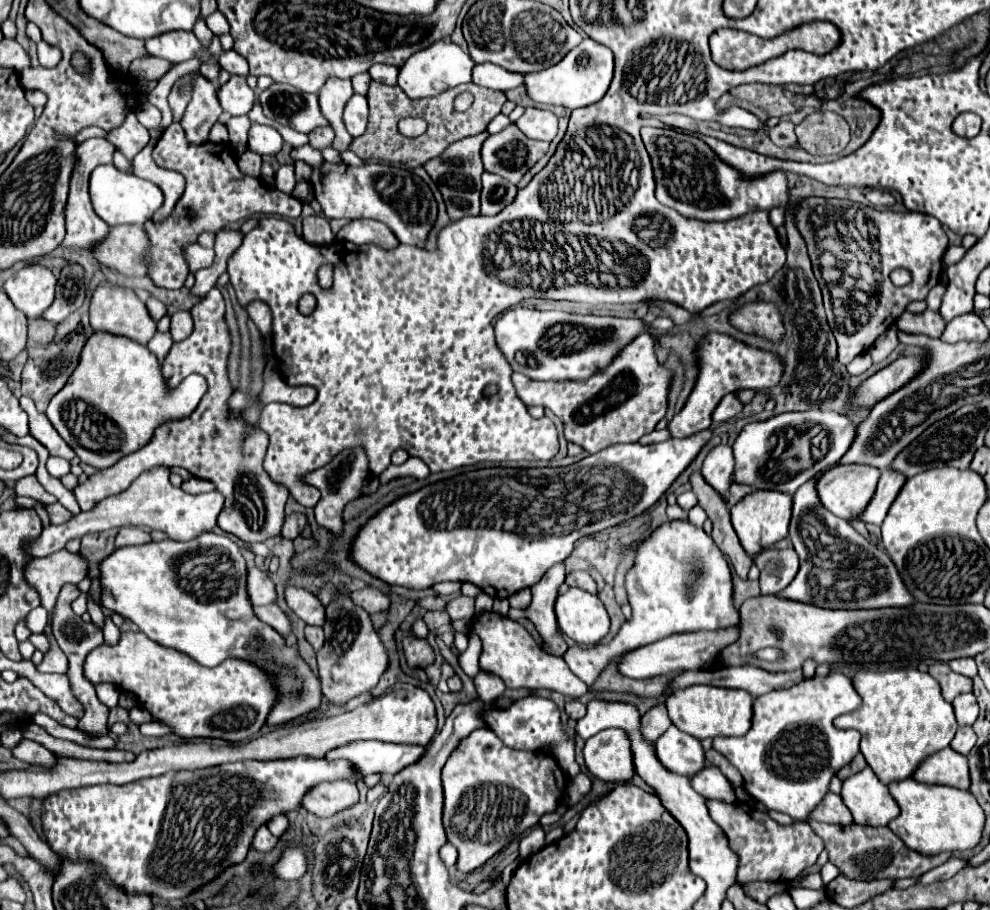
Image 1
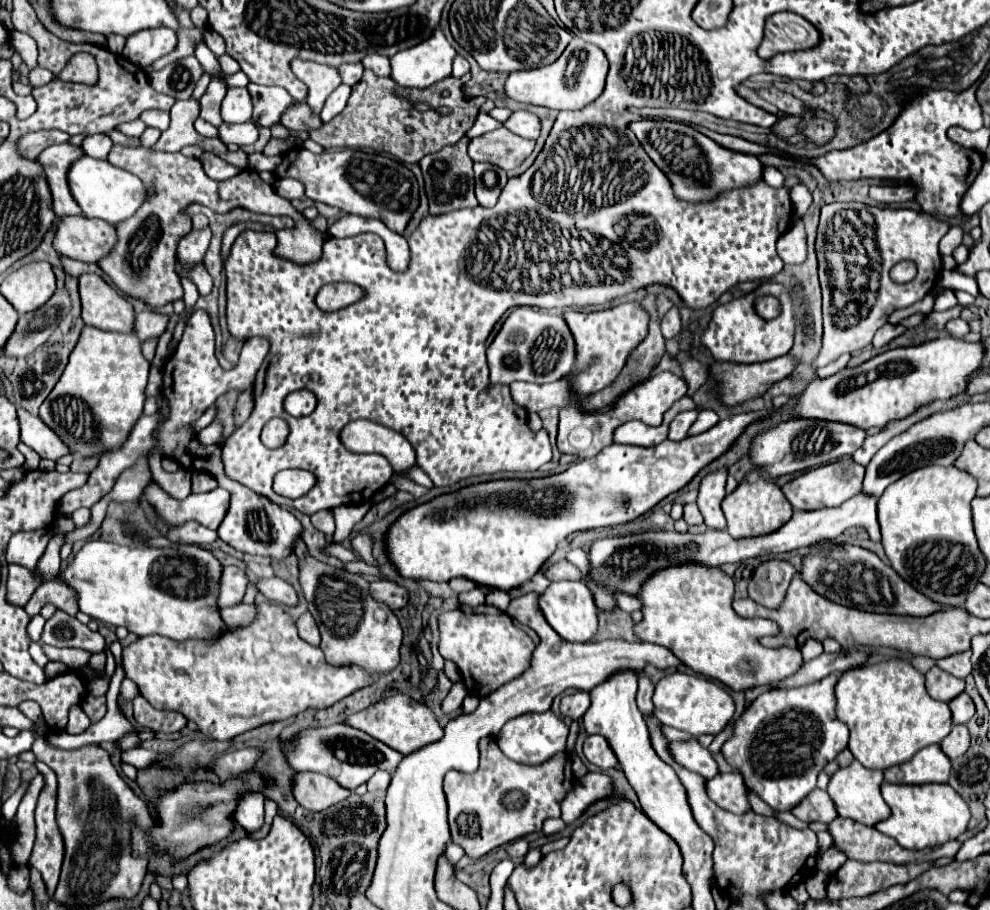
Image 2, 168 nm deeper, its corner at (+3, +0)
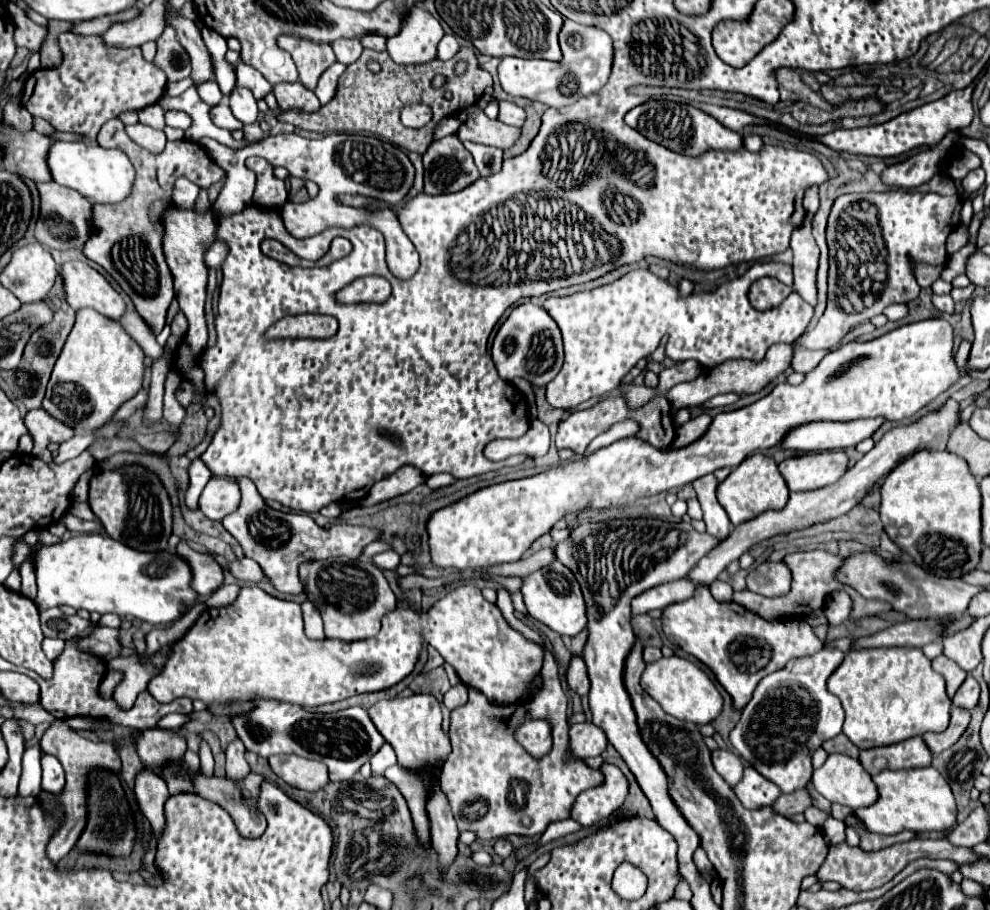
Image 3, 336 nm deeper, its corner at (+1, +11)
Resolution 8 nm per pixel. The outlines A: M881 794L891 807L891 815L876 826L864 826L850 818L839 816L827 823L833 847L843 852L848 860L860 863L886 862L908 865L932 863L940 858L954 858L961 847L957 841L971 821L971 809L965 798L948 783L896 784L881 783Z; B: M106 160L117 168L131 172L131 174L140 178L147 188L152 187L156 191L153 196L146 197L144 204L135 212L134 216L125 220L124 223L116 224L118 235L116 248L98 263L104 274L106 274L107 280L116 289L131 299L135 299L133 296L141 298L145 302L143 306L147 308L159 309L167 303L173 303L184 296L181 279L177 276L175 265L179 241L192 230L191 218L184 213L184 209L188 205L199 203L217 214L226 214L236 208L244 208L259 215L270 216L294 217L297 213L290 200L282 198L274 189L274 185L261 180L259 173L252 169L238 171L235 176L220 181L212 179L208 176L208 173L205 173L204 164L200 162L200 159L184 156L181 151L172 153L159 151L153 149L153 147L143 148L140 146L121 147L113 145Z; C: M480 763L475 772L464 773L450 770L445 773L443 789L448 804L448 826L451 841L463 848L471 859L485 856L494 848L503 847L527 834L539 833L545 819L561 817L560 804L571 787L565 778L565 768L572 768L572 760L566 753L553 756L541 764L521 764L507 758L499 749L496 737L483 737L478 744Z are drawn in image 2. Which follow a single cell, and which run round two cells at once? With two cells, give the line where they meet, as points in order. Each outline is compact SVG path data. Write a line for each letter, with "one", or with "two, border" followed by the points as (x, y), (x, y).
A: two, border (873, 827), (909, 850), (924, 849), (956, 839)
B: one
C: one

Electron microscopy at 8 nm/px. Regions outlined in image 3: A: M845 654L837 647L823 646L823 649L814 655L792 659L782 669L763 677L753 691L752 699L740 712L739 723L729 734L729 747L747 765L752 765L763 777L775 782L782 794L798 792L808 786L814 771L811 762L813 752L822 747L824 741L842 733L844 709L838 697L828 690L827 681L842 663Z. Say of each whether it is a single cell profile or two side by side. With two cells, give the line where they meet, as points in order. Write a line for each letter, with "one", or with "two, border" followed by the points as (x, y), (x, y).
A: one

